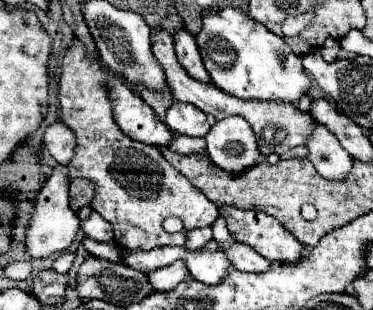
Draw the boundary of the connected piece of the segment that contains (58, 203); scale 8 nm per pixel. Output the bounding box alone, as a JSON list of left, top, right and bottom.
[24,166,80,258]

